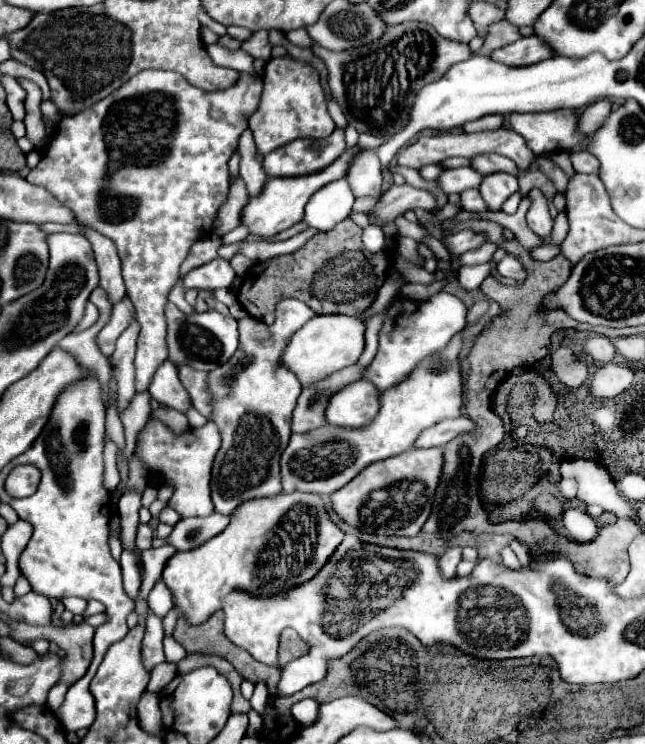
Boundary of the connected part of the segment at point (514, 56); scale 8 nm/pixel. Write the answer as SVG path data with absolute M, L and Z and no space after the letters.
M535 35L521 37L515 43L509 43L491 53L493 61L499 61L499 63L511 65L511 67L533 65L533 63L539 63L549 57L551 57L551 49L547 49L547 45Z

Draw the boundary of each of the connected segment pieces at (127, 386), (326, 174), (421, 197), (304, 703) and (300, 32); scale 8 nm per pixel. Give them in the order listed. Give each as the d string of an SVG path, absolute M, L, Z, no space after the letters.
M137 319L131 321L131 325L119 335L115 351L111 355L111 361L115 365L115 375L117 375L117 407L119 411L127 407L129 399L135 395L135 367L133 367L133 357L135 357L135 343L139 335L139 323Z
M359 147L355 149L349 149L345 151L335 163L331 163L327 169L319 171L319 173L313 173L313 175L305 175L305 177L283 177L283 179L269 179L263 187L263 191L255 197L249 197L247 205L243 207L241 211L241 225L245 225L249 229L249 235L257 235L257 237L273 237L289 227L293 227L295 223L301 221L303 217L303 209L305 209L305 203L309 201L309 197L321 189L323 185L335 181L335 179L341 179L345 177L347 173L347 167L349 167L349 161L351 157L359 151Z
M407 183L393 185L387 193L383 193L381 203L371 211L379 215L383 221L395 221L395 217L403 215L409 209L435 209L435 199L431 193L423 189L415 189Z
M301 699L291 707L291 715L297 719L301 727L309 727L317 719L317 709L319 703L315 699Z
M295 29L295 31L287 33L287 37L289 37L289 41L291 41L291 43L295 43L295 45L304 48L309 47L309 45L311 45L311 37L307 33L306 29Z

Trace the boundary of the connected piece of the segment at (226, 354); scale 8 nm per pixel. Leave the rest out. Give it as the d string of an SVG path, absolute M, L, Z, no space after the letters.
M173 303L165 305L167 319L167 351L169 361L175 365L191 365L199 371L213 371L223 365L235 353L237 341L237 321L231 315L221 315L217 311L185 315Z

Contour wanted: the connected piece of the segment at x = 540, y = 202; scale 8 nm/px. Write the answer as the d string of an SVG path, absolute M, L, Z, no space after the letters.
M532 188L527 193L531 207L527 211L527 225L541 237L549 235L551 227L553 227L553 219L549 215L549 207L547 207L547 197L537 188Z

